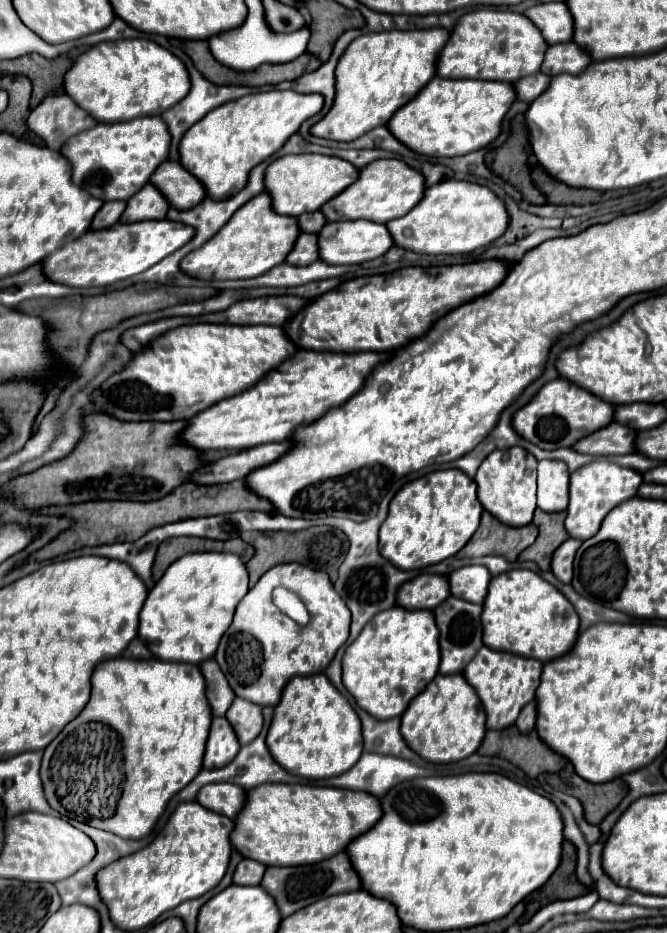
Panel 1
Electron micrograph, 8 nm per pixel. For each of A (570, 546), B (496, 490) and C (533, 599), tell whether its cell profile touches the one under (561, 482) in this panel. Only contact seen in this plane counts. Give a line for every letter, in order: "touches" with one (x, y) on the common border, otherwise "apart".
A: apart
B: touches (537, 485)
C: apart

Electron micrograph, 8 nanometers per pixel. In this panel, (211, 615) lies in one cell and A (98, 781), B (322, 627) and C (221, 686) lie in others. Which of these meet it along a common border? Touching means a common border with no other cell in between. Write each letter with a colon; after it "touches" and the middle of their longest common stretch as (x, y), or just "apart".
A: touches (174, 661)
B: touches (231, 622)
C: touches (205, 659)

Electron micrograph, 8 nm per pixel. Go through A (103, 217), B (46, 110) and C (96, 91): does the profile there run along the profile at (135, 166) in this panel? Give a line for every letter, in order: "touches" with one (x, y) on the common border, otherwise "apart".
A: touches (114, 200)
B: touches (77, 133)
C: touches (144, 116)

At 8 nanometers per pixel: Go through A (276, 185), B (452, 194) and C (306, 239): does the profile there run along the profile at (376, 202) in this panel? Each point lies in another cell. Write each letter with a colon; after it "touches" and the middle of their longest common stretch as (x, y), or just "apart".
A: touches (342, 190)
B: touches (408, 210)
C: apart

